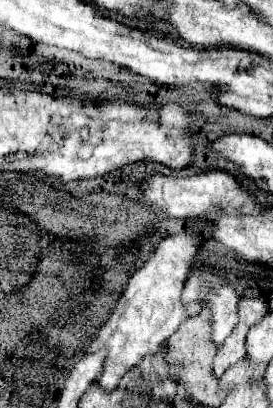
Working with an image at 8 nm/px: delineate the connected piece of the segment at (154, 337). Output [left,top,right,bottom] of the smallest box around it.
[88,231,202,391]

